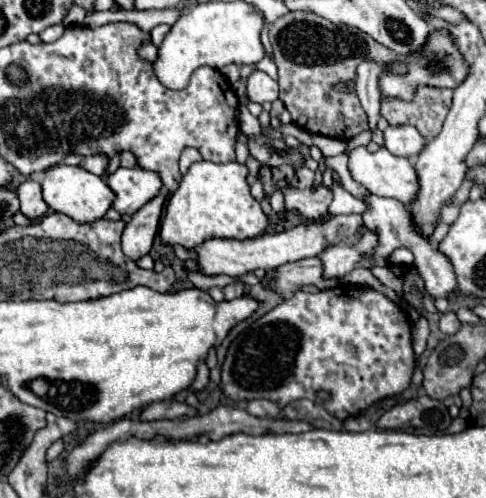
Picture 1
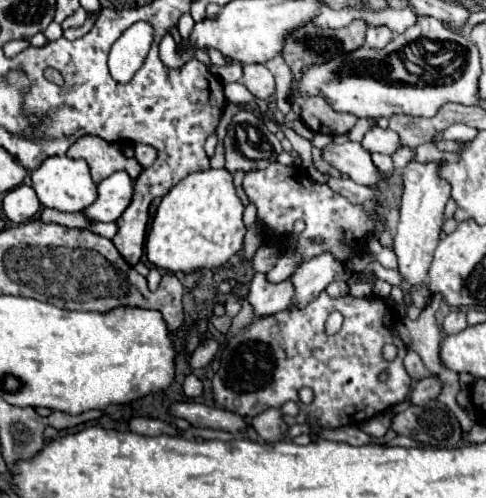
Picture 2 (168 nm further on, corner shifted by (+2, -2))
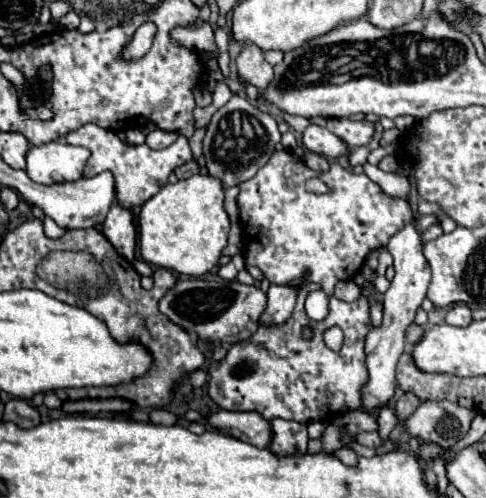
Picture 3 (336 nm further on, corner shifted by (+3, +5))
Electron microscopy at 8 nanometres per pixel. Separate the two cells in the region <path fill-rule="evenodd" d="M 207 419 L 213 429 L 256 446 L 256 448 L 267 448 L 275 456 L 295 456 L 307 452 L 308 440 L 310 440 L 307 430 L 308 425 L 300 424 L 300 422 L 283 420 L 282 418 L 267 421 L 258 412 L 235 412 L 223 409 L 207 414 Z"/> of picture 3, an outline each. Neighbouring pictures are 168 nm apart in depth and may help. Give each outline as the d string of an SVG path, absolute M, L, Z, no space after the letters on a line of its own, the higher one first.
M218 409L207 414L213 429L242 440L256 448L269 448L273 439L270 421L258 412L235 412Z
M275 418L270 420L273 439L269 450L275 456L295 456L307 452L308 448L308 430L305 424L291 420Z

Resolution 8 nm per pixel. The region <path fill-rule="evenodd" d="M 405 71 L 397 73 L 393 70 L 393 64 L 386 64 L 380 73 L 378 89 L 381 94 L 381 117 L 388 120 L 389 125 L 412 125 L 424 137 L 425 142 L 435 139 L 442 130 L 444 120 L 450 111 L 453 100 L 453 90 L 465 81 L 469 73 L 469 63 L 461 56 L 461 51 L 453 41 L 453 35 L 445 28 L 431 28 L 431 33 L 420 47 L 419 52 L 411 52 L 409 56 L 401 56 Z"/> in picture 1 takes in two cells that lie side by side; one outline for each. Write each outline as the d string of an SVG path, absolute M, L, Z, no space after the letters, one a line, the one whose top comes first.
M431 28L431 33L420 47L419 52L411 52L409 56L401 56L405 71L397 73L393 70L393 64L386 64L380 73L378 89L381 98L401 99L413 101L414 94L419 87L437 87L439 89L456 89L465 81L469 73L469 63L461 56L461 51L453 41L453 35L445 28Z
M419 87L413 101L381 98L380 116L385 117L392 126L416 127L427 143L440 134L452 100L452 89Z

